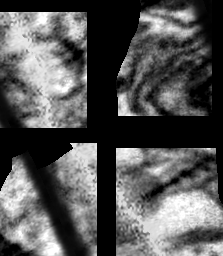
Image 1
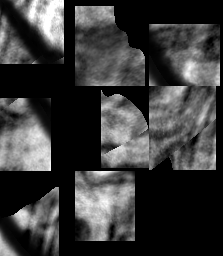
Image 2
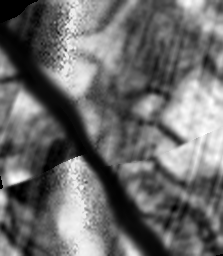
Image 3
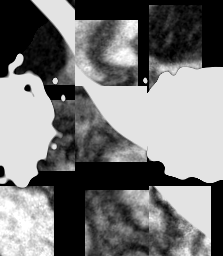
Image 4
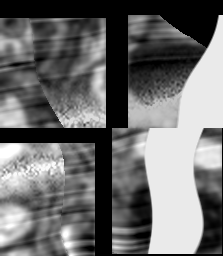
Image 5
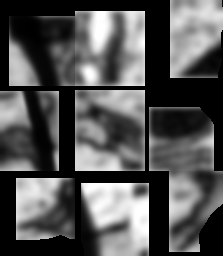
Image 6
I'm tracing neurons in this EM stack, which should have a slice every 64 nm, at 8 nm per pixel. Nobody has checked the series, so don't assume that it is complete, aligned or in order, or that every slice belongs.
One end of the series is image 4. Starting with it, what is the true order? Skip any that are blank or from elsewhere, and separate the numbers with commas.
4, 6, 2, 1, 3, 5

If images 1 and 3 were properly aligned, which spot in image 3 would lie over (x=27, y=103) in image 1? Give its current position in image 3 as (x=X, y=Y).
(x=140, y=186)

